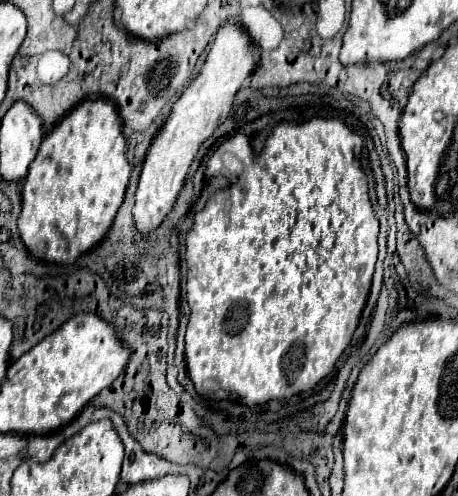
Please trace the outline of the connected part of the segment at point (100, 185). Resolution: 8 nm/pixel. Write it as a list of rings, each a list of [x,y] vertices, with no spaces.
[[[104,98],[80,102],[42,140],[42,146],[30,164],[26,182],[22,186],[22,212],[18,218],[22,242],[38,260],[72,264],[82,252],[90,250],[106,236],[124,200],[128,182],[130,164],[126,160],[126,138],[122,134],[122,120],[114,102]]]

